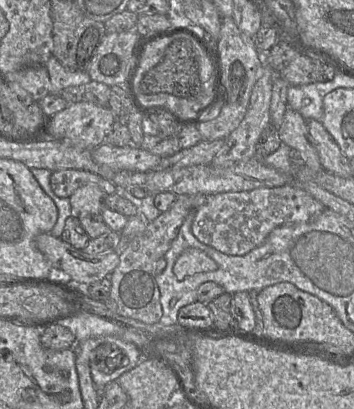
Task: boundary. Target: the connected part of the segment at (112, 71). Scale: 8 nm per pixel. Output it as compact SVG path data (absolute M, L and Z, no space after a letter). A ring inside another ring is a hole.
M136 31L106 33L87 69L90 79L109 87L123 86L137 38Z

